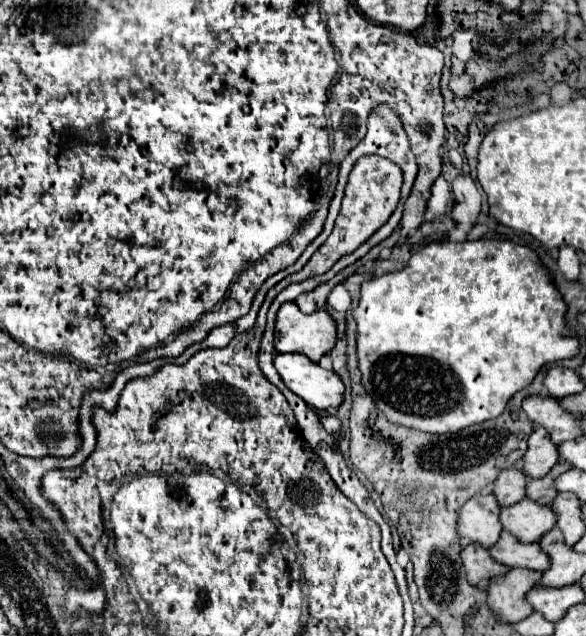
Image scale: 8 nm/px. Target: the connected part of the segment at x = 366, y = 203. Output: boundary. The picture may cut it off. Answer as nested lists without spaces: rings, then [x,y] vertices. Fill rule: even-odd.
[[[374,154],[360,158],[356,162],[356,166],[352,168],[350,176],[348,176],[342,208],[340,208],[340,214],[336,218],[332,234],[320,246],[320,250],[316,250],[316,254],[308,260],[308,264],[300,272],[284,278],[282,282],[278,282],[274,286],[274,294],[278,294],[278,290],[282,286],[288,286],[292,282],[302,282],[310,276],[324,274],[326,270],[330,270],[334,266],[334,262],[340,256],[354,252],[362,242],[366,242],[390,218],[390,214],[396,210],[396,204],[400,200],[400,188],[402,188],[402,170],[396,168],[396,164],[392,164],[392,160],[380,158],[380,156],[374,156]]]

